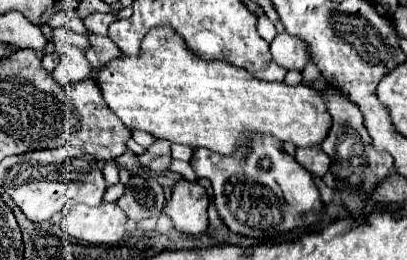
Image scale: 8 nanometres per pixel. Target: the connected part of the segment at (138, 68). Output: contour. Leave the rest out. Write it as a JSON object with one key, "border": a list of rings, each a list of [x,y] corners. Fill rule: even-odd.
{"border":[[[154,26],[144,36],[136,58],[114,58],[108,68],[96,70],[92,78],[100,86],[108,108],[114,110],[130,130],[138,128],[154,138],[186,144],[190,148],[202,146],[218,154],[236,152],[238,146],[246,144],[246,134],[272,134],[282,142],[292,142],[294,146],[314,146],[326,138],[330,128],[330,114],[326,112],[322,96],[314,88],[306,84],[288,86],[284,82],[264,82],[224,60],[202,60],[170,26]]]}

